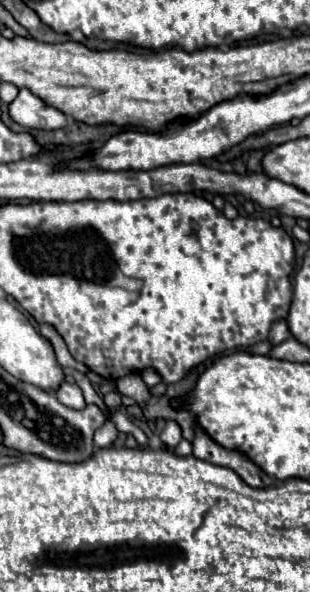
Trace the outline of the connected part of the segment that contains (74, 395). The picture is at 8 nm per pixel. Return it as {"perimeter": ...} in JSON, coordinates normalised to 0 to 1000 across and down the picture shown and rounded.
{"perimeter":[[[197,645],[197,652],[177,659],[184,672],[197,682],[216,682],[223,689],[268,689],[274,686],[274,672],[268,662],[248,649],[223,649],[223,645]]]}

